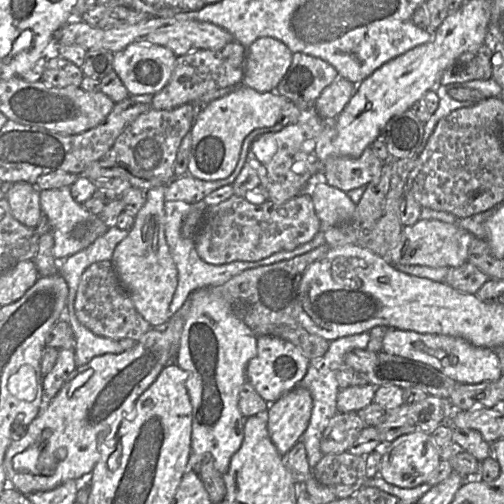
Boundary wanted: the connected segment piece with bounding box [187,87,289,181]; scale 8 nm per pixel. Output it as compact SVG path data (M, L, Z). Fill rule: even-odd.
M240 87L208 103L199 112L190 130L192 142L188 175L206 181L230 176L239 161L245 138L256 129L274 126L288 101L276 92L261 93L249 87Z

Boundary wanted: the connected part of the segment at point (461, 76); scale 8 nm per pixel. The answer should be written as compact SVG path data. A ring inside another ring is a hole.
M487 43L461 54L444 72L441 85L487 80L493 77L493 51Z

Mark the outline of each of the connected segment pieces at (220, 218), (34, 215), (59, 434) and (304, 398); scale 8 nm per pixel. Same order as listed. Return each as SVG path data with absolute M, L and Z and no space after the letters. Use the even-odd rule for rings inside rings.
M310 191L302 192L284 203L265 201L253 204L233 194L227 200L206 207L203 221L195 236L200 258L213 265L233 261L254 262L280 251L291 251L314 238L322 229Z
M17 182L6 194L13 217L21 224L36 228L42 217L40 190L36 185Z
M152 327L129 350L119 354L103 354L77 367L56 396L50 400L27 427L20 438L13 439L5 458L7 483L18 492L48 491L69 480L83 481L90 476L108 444L115 439L122 420L135 407L139 396L156 380L162 369L171 361L171 344L168 332Z
M301 386L270 403L266 411L267 430L280 455L286 456L301 440L309 424L312 407L311 393Z

